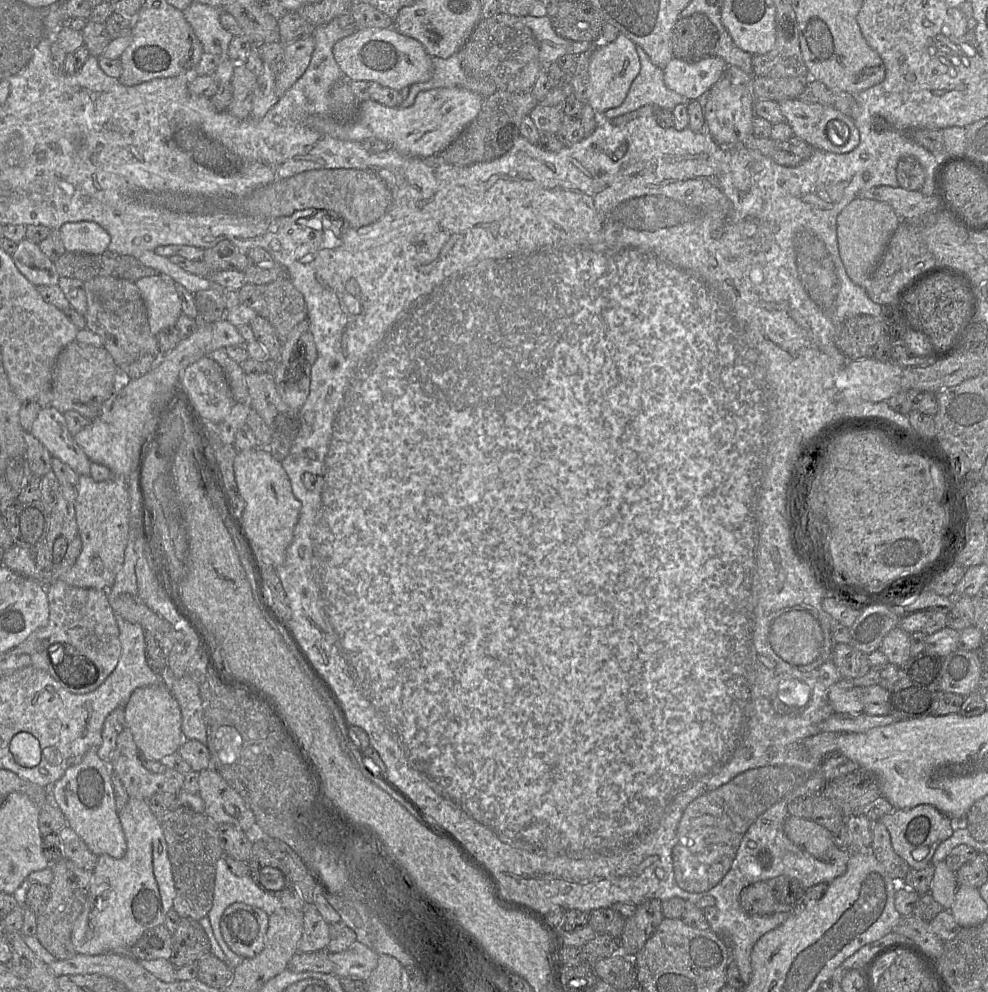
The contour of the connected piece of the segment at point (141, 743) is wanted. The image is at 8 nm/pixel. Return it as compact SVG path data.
M152 685L134 690L125 706L125 721L140 755L146 760L167 763L177 754L184 740L179 704L164 685Z

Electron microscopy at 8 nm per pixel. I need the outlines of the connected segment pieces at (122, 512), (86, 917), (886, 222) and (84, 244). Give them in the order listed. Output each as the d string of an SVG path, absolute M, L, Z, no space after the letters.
M79 475L76 488L75 512L82 548L75 564L58 580L107 592L122 566L128 542L130 499L126 481L113 475L112 479L96 482L90 475Z
M133 798L118 812L118 818L125 835L127 851L120 859L114 859L108 854L98 856L84 909L71 932L76 953L131 956L132 946L143 933L164 924L167 912L173 909L176 890L160 821L150 810L147 800Z
M872 199L852 200L837 217L837 240L840 258L850 280L864 288L875 271L901 219L893 208Z
M91 221L67 222L59 229L66 251L102 254L111 242L109 233Z

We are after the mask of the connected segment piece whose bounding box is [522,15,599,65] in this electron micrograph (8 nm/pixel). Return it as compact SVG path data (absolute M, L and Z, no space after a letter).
M524 16L522 21L528 26L539 46L539 60L542 65L556 62L558 58L566 54L578 56L586 51L594 43L599 42L575 42L564 39L556 34L549 16L535 17Z

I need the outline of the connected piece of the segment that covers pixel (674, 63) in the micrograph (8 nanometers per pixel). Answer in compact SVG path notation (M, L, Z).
M715 55L698 62L673 57L663 69L665 85L688 100L702 100L710 88L725 74L728 65Z

